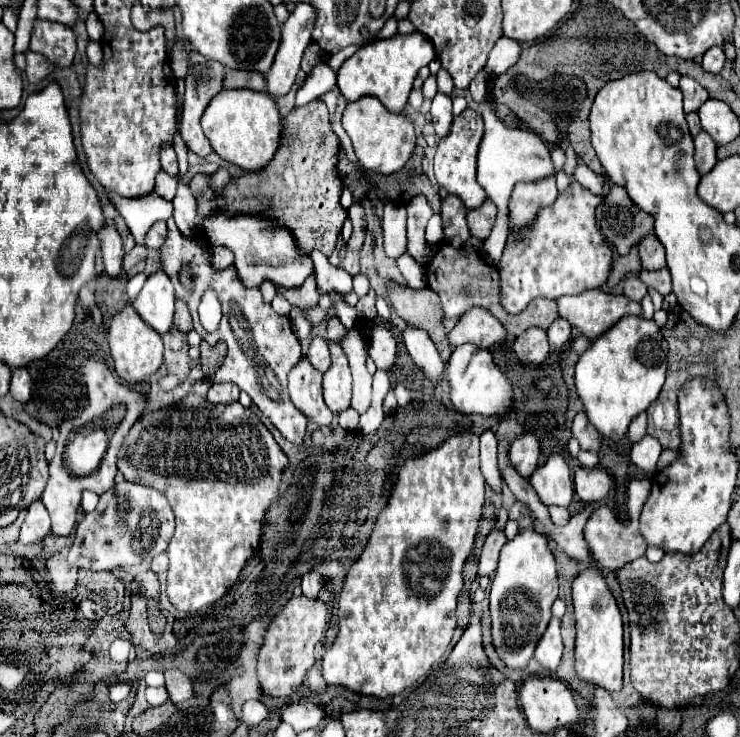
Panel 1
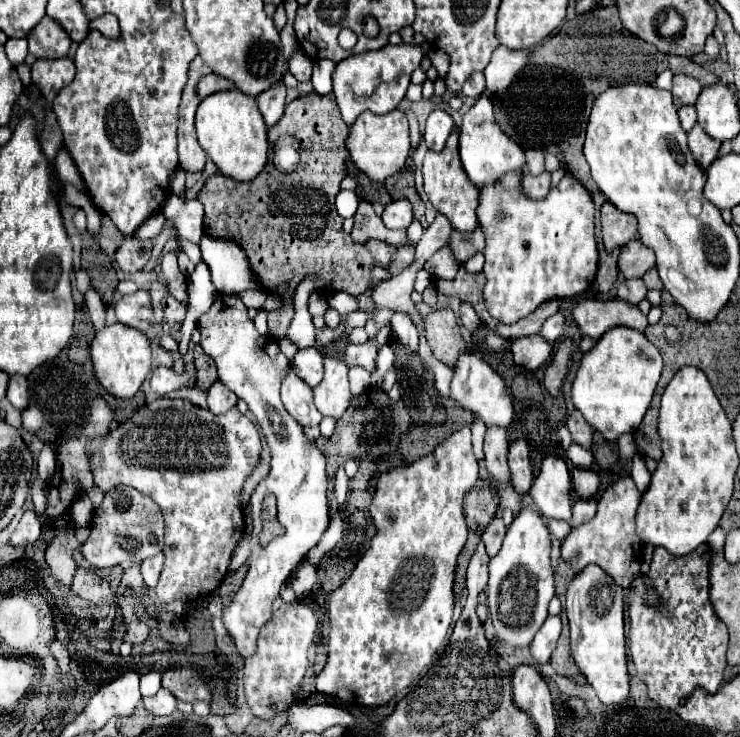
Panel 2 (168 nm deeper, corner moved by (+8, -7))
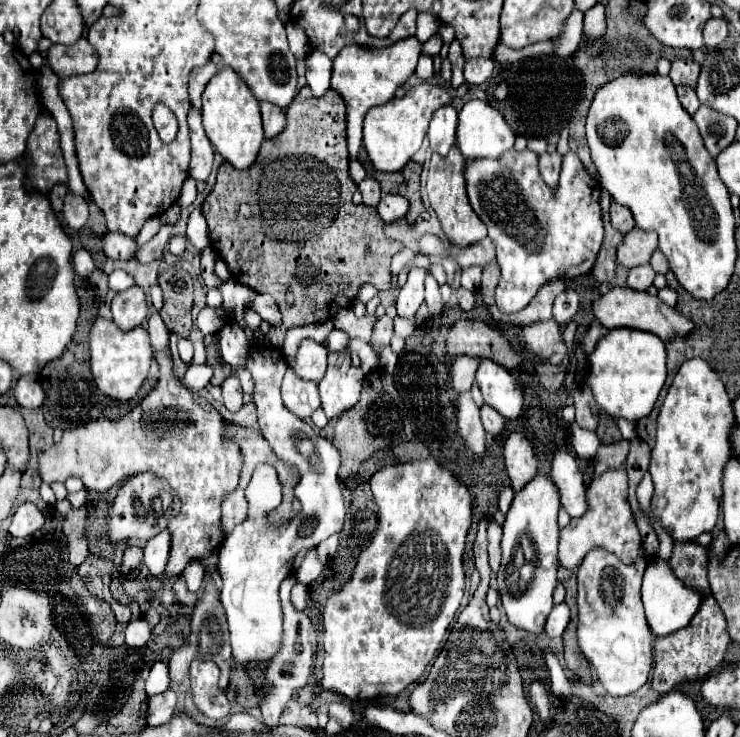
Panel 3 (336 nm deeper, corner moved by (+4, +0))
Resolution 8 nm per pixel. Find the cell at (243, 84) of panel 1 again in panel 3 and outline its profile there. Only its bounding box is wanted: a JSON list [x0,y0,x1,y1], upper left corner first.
[188,61,218,109]

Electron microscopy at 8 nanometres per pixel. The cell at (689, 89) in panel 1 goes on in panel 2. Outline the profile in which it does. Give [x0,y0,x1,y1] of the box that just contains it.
[672,74,702,110]

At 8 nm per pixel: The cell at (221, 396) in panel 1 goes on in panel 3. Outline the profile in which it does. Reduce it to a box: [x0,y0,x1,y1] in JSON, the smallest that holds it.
[222,375,244,413]

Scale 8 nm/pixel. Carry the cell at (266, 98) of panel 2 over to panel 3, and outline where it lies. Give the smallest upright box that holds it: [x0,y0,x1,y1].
[260,101,286,139]

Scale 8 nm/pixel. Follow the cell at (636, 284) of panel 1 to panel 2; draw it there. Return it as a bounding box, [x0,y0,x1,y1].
[618,278,648,304]

